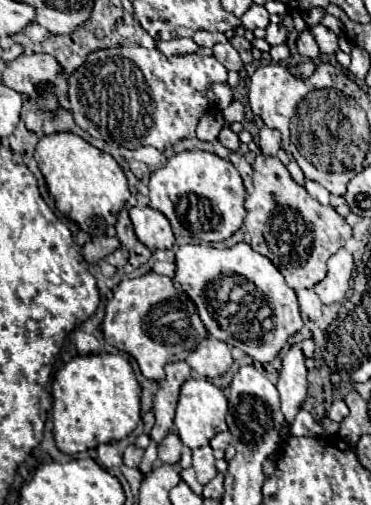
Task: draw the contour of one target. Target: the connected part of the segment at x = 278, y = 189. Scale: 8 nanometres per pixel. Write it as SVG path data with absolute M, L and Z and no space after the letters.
M258 154L252 174L254 192L246 198L244 228L250 236L250 246L272 260L272 264L286 278L288 286L312 288L326 276L326 260L346 244L352 236L352 226L332 206L314 200L304 186L292 180L288 168L278 156Z

